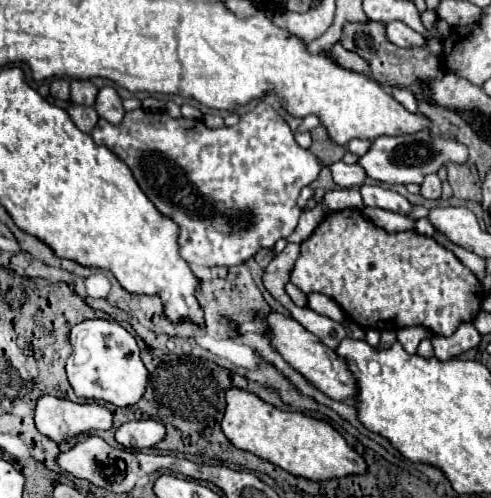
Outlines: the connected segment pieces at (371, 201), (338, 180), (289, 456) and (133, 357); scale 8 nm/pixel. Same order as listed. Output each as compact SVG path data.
M361 186L361 196L365 206L377 206L383 210L391 210L403 216L409 216L413 220L427 217L429 208L423 206L413 206L407 198L403 198L401 194L381 188L381 186Z
M335 162L335 164L331 164L331 172L333 172L333 182L335 182L339 188L361 186L363 180L367 178L363 166L359 166L359 164L347 166L345 162Z
M239 388L227 390L227 410L221 428L235 448L269 460L293 476L321 482L367 472L365 460L327 422L315 420L301 412L283 412Z
M85 320L71 330L73 352L67 358L67 378L75 394L85 400L103 400L113 406L133 406L145 394L149 372L139 356L135 338L117 322Z

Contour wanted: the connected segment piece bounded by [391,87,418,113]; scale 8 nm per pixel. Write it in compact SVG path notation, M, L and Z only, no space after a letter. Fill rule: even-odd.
M392 88L392 96L401 103L409 112L415 113L418 110L417 101L411 92L403 88Z

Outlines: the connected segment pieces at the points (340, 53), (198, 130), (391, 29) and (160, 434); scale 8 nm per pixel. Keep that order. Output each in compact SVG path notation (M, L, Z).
M339 42L329 50L329 56L343 68L349 68L349 70L355 70L355 72L361 72L361 74L367 74L369 76L369 68L367 68L367 62L365 60L359 60L359 56L355 56L355 52L347 52Z
M259 102L255 110L243 114L239 124L217 130L207 128L201 120L175 120L165 112L145 112L139 108L127 112L123 122L117 126L99 118L91 130L91 138L97 146L107 146L117 158L121 158L159 212L171 216L179 224L181 256L189 266L211 268L245 264L259 250L273 248L279 238L289 238L301 216L297 196L301 188L309 186L319 176L321 170L319 160L295 142L287 122L267 102Z
M389 22L389 24L385 24L385 28L387 28L387 38L395 46L401 46L401 48L425 46L425 38L419 32L415 32L409 26L405 26L403 22Z
M135 420L123 424L117 434L117 442L129 450L153 448L165 438L165 428L157 420Z

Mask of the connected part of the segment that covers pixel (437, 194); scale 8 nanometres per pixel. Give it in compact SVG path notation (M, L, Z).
M431 174L425 178L425 182L421 184L421 196L427 200L441 198L441 180L437 174Z

